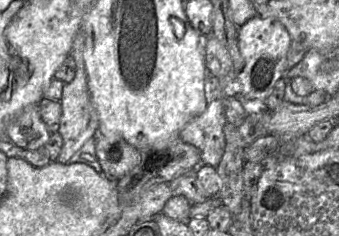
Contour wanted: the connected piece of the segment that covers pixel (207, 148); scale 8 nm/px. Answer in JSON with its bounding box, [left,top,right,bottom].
[179,100,227,168]

